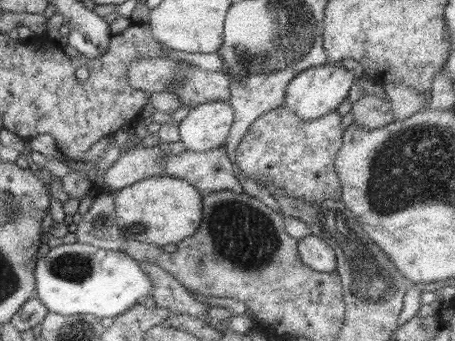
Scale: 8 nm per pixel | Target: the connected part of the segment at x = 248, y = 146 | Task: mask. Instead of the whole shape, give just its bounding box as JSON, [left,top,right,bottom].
[235,104,344,203]

